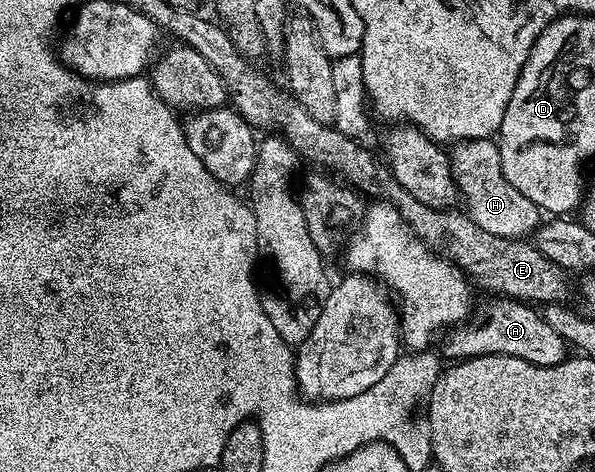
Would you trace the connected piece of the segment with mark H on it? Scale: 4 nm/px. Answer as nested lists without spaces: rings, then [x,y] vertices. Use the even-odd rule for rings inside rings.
[[[492,138],[467,140],[464,143],[454,144],[452,149],[452,153],[449,153],[451,174],[455,176],[455,185],[459,189],[463,203],[467,205],[465,212],[473,219],[473,223],[477,223],[477,227],[481,227],[484,231],[489,231],[489,235],[501,235],[510,241],[530,238],[541,224],[541,211],[532,201],[525,199],[521,191],[517,191],[517,187],[509,183],[509,179],[503,177],[498,144]]]

